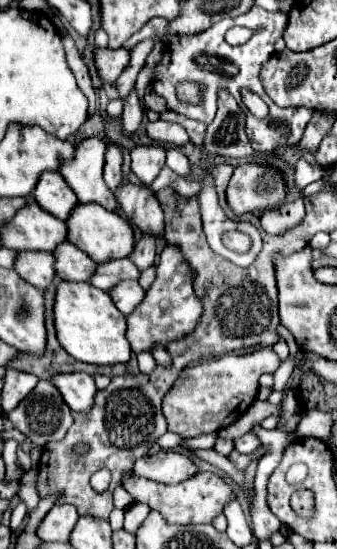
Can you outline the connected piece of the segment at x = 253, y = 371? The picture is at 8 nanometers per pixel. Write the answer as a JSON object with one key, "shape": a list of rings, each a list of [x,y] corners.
{"shape":[[[269,347],[249,355],[223,355],[221,359],[185,367],[179,379],[175,381],[175,385],[169,389],[169,393],[163,399],[169,431],[179,433],[181,437],[197,437],[203,433],[225,429],[227,425],[237,421],[255,401],[259,389],[257,383],[259,375],[273,373],[279,367],[279,363],[281,361]]]}

